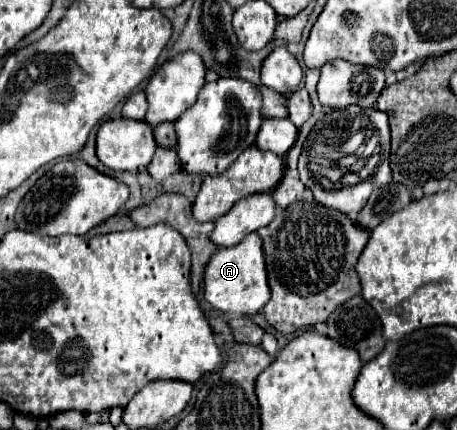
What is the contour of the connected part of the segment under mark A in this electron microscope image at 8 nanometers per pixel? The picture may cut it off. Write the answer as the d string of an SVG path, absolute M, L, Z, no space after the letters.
M258 233L246 235L234 247L220 247L204 267L204 297L206 301L224 311L236 315L254 315L258 313L270 299L270 287L266 277L262 241Z

